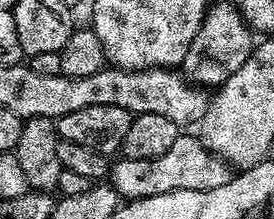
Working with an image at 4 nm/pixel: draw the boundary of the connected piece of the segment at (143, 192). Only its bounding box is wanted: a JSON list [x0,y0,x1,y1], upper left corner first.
[108,135,232,201]

